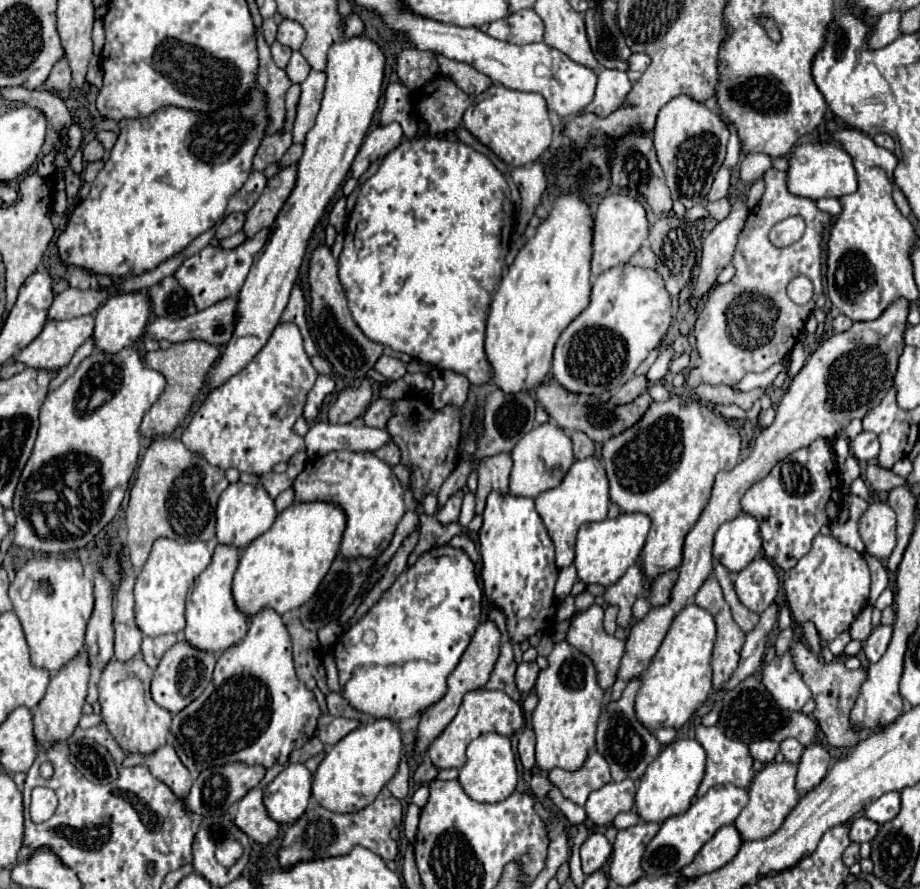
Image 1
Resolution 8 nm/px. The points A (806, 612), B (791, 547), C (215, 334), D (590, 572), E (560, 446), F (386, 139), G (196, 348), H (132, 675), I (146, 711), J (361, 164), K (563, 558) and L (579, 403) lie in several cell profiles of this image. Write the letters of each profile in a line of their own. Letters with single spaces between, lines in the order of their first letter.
A
B
C
D
E
F J
G
H I
K
L

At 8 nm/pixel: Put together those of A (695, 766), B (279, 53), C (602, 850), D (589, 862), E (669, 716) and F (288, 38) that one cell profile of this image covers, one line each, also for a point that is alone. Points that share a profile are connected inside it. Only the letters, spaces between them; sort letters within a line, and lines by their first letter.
A
B
C D
E
F

